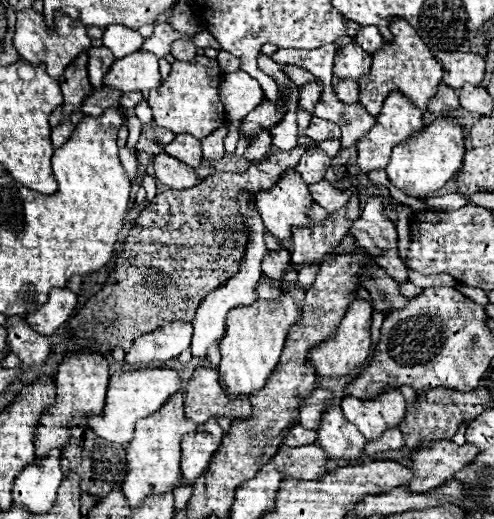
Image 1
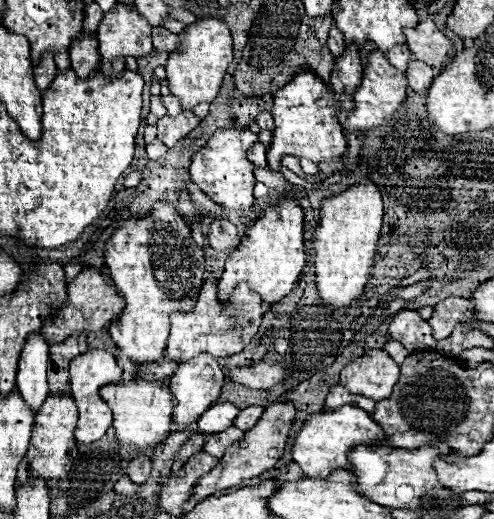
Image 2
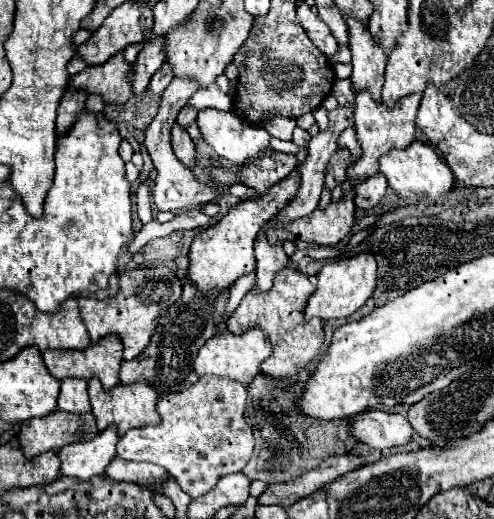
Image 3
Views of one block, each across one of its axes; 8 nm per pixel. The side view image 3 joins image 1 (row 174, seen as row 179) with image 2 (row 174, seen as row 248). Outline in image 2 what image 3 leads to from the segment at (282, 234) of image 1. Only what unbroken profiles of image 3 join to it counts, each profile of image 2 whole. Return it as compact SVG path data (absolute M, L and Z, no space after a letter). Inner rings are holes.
M220 130L214 132L212 138L196 156L192 156L190 164L190 178L194 184L202 188L206 196L210 196L216 204L226 206L230 210L246 210L252 206L254 196L252 188L256 184L254 180L254 164L246 158L246 148L250 148L258 136L250 130Z

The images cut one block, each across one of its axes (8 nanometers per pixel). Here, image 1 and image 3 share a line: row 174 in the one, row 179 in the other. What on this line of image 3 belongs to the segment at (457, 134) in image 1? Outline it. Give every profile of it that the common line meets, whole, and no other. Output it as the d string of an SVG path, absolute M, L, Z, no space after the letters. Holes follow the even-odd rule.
M414 140L404 150L390 150L380 158L380 174L386 176L388 186L406 202L418 202L418 200L438 200L440 196L452 192L454 188L454 174L452 170L440 160L434 148L428 144Z

